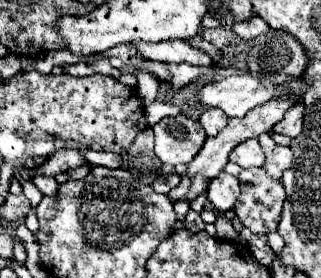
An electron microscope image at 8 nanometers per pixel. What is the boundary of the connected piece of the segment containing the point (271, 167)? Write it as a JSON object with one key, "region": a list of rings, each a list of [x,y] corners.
{"region":[[[265,132],[261,138],[259,138],[259,144],[267,156],[263,168],[269,176],[273,176],[275,180],[281,180],[283,178],[283,172],[289,170],[289,164],[293,164],[293,150],[291,148],[285,148],[285,146],[279,146],[273,142],[273,138]]]}

